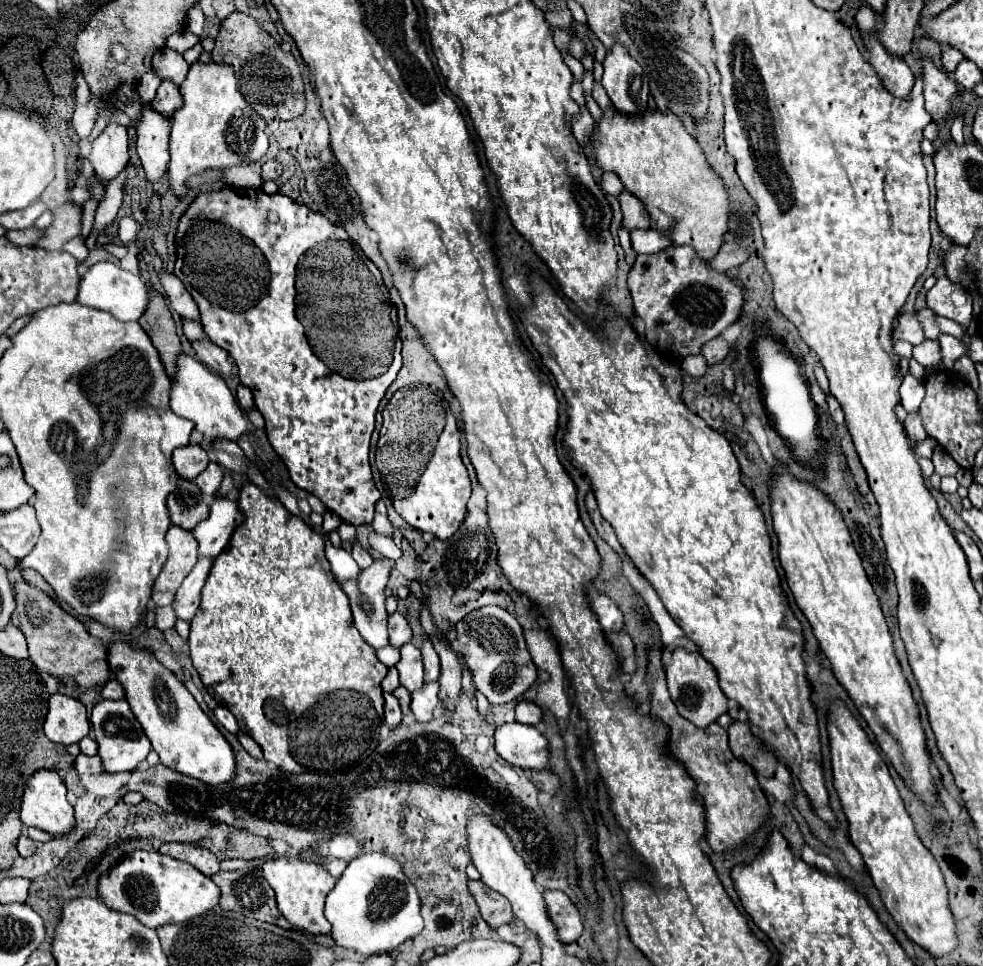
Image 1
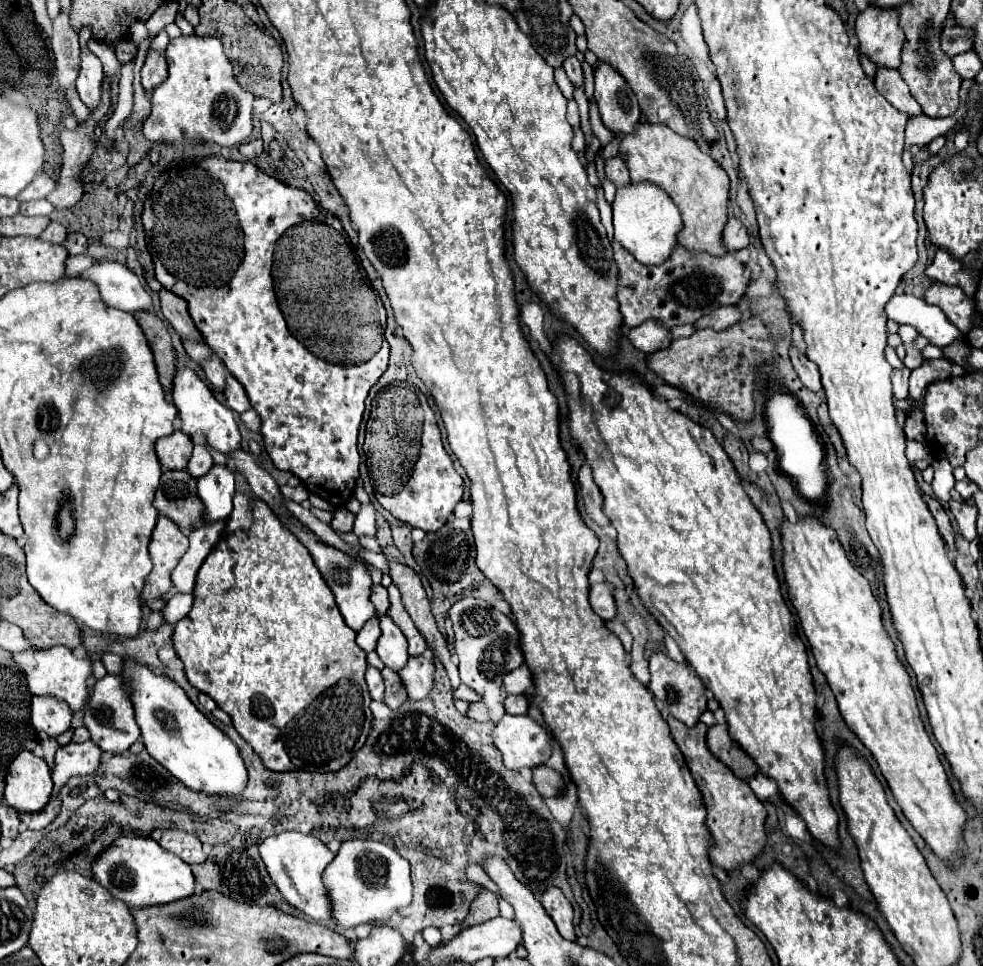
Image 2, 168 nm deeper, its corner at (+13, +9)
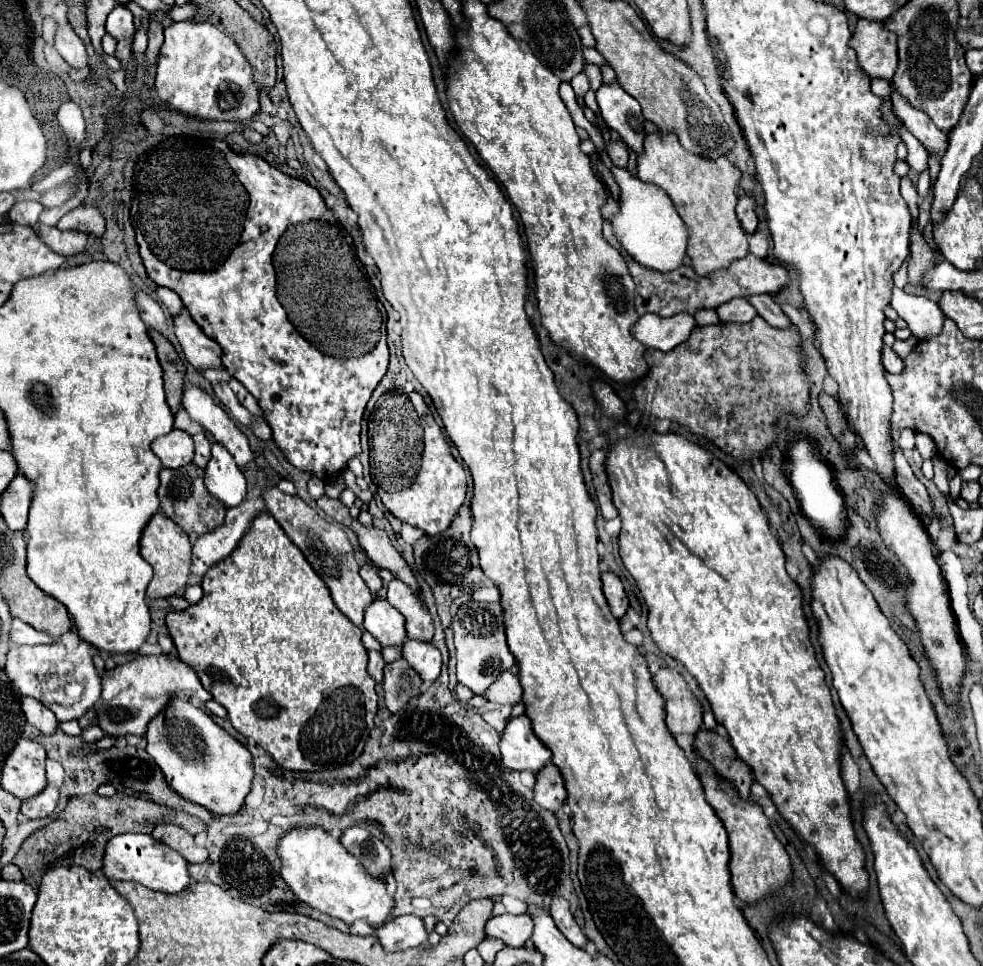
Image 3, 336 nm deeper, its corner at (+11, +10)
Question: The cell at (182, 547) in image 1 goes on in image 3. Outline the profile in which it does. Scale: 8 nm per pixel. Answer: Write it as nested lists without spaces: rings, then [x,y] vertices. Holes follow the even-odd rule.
[[[157,512],[145,526],[141,536],[141,556],[153,566],[153,572],[155,572],[153,580],[147,586],[147,598],[165,598],[185,586],[189,578],[189,564],[191,564],[189,536],[181,526],[177,526],[163,512]]]

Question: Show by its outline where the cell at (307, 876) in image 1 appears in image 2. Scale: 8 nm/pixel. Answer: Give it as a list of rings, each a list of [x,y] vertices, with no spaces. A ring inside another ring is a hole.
[[[283,831],[279,835],[267,837],[259,845],[259,853],[269,871],[269,877],[275,881],[287,903],[301,909],[315,921],[331,919],[331,901],[327,897],[327,889],[323,885],[321,875],[325,867],[333,861],[335,853],[325,843],[321,843],[313,835],[303,835],[299,831]]]

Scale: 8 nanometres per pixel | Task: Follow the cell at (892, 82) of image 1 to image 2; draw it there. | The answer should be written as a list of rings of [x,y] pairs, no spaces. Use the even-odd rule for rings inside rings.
[[[877,69],[875,87],[901,113],[907,113],[909,117],[921,115],[917,101],[911,97],[911,93],[909,93],[905,81],[901,81],[897,69]]]

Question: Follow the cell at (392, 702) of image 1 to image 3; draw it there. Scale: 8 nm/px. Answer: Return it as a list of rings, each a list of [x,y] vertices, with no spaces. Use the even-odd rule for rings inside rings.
[[[369,650],[369,666],[367,666],[367,672],[369,672],[369,676],[371,676],[377,684],[383,682],[383,666],[385,666],[385,662],[383,662],[383,658],[381,658],[381,652]]]

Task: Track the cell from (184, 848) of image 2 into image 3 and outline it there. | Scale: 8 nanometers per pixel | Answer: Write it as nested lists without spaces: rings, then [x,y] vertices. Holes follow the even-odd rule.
[[[159,824],[153,830],[153,838],[165,842],[173,850],[177,850],[187,862],[205,862],[207,860],[207,850],[195,844],[195,838],[183,830],[181,826],[175,824]]]

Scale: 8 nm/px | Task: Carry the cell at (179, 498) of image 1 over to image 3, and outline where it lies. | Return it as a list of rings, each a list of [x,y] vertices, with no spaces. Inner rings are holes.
[[[187,464],[181,466],[177,470],[171,468],[163,468],[161,470],[161,486],[159,486],[159,502],[161,502],[161,510],[165,516],[173,518],[175,524],[179,524],[187,534],[189,540],[195,542],[197,536],[211,532],[213,528],[217,528],[219,524],[223,524],[225,518],[225,506],[219,500],[213,500],[203,484],[203,470],[197,468],[195,464]]]

